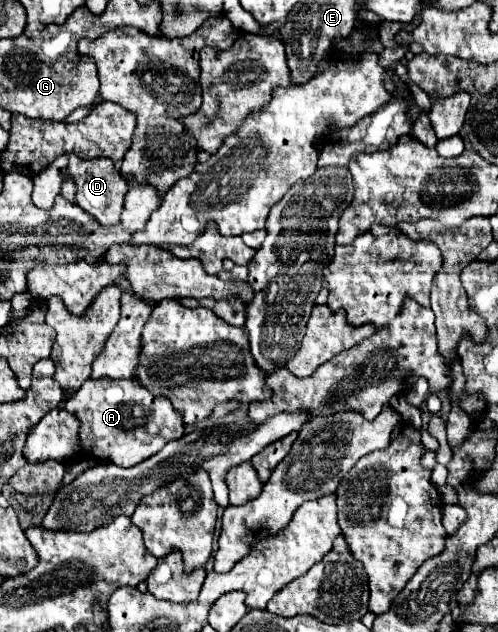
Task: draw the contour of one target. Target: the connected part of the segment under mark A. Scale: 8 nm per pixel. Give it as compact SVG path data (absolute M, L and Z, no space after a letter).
M107 378L87 380L65 402L65 410L75 414L81 422L83 450L93 454L101 462L113 462L123 468L133 468L145 458L157 454L167 442L185 434L185 424L171 402L159 394L151 394L137 382L111 382Z

